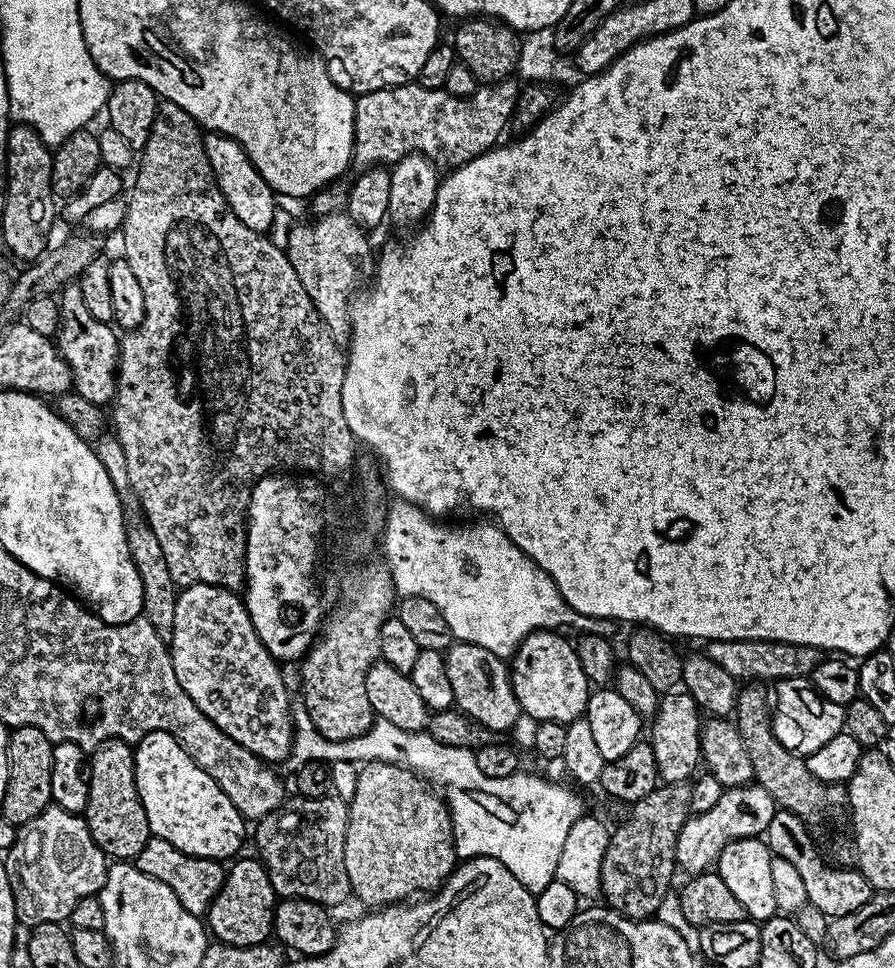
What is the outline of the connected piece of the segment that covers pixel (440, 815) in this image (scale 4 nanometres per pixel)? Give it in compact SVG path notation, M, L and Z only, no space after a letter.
M374 760L365 763L363 767L360 768L360 773L358 774L358 786L354 790L354 798L348 805L348 829L346 830L346 874L348 875L350 886L352 887L352 896L355 897L355 899L360 899L361 902L364 904L372 904L368 906L387 906L389 904L395 904L397 902L404 902L407 901L409 898L412 898L407 898L407 896L412 896L415 894L415 892L424 892L423 894L428 894L431 893L433 890L439 889L441 885L443 885L444 881L452 875L454 869L457 867L457 864L458 857L456 855L456 849L454 847L454 841L452 838L452 816L450 813L448 813L448 805L442 799L441 793L439 791L433 790L427 780L417 776L416 773L412 771L412 769L404 767L403 764L389 762L386 760Z

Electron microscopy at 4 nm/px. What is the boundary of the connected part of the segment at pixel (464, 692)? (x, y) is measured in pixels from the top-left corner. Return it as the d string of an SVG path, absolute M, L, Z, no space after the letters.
M456 642L444 652L444 661L450 686L454 689L455 707L468 719L489 728L494 734L508 732L522 720L520 703L512 685L512 673L501 657L490 654L490 650L482 650L482 646Z

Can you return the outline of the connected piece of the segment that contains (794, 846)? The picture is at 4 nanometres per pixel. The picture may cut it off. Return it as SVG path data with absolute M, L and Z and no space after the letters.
M776 811L766 833L766 843L772 849L773 856L786 858L786 862L790 862L798 869L798 874L806 885L808 903L818 906L818 910L822 910L822 914L830 918L850 914L866 906L866 902L874 895L874 889L866 882L860 871L848 866L829 866L826 863L802 818L798 818L792 812Z

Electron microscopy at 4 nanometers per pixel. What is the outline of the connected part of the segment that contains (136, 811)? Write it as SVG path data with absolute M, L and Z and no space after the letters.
M101 740L100 745L91 749L90 759L86 764L86 775L88 777L88 805L84 807L82 815L88 822L88 829L94 842L102 849L105 857L113 861L135 861L142 846L146 846L146 842L152 836L152 831L136 785L136 758L133 745L127 740Z

